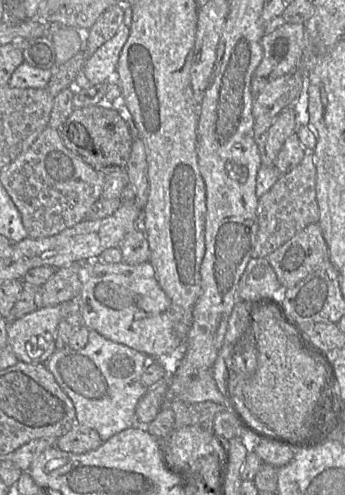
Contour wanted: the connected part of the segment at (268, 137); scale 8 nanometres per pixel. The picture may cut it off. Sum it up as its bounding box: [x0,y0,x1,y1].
[258,107,297,166]

